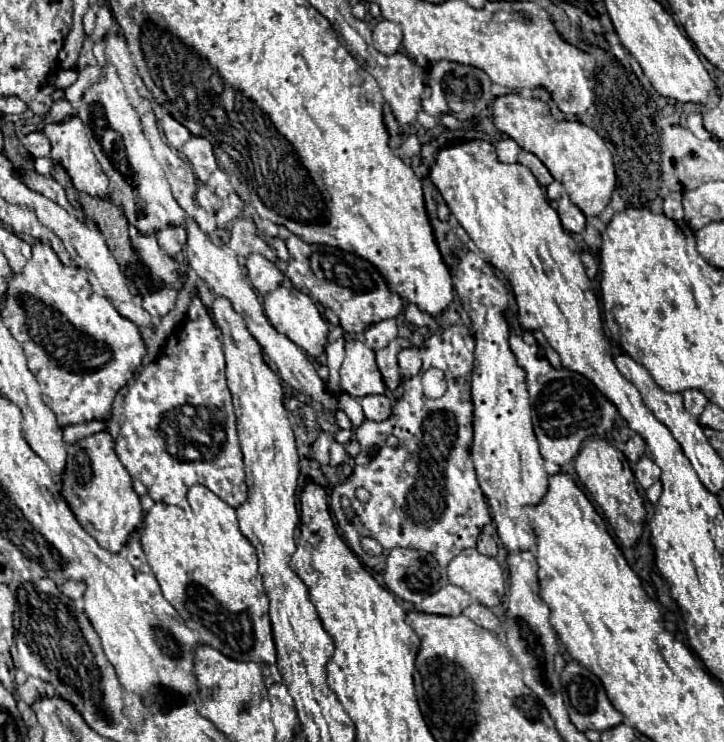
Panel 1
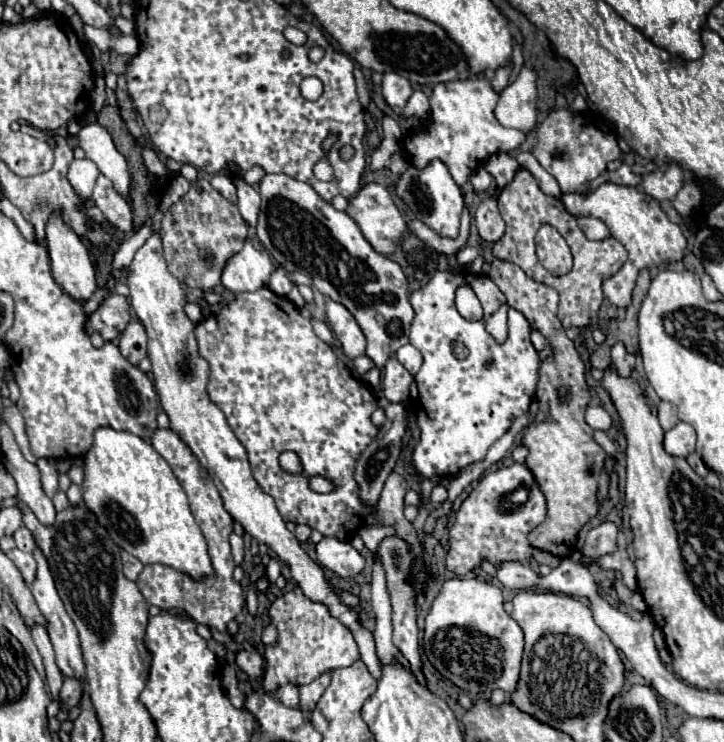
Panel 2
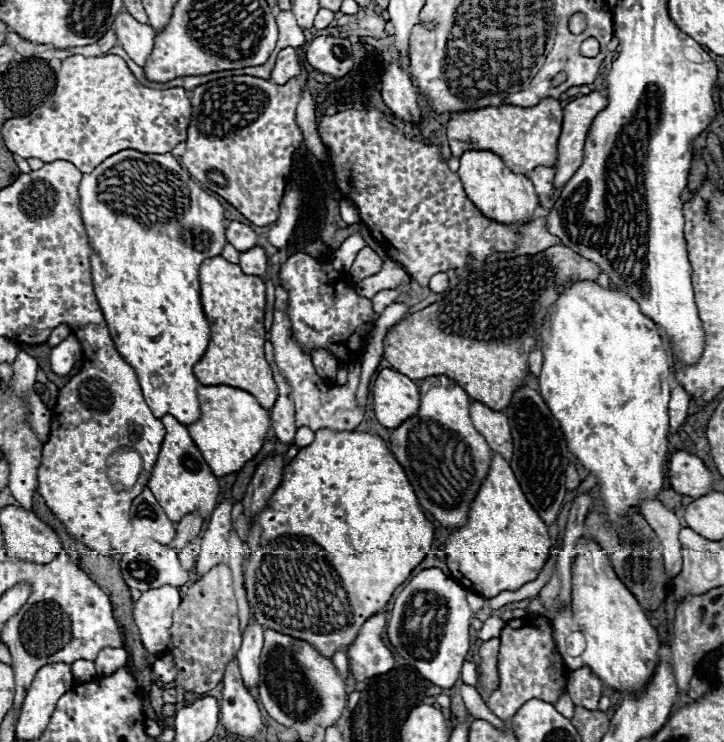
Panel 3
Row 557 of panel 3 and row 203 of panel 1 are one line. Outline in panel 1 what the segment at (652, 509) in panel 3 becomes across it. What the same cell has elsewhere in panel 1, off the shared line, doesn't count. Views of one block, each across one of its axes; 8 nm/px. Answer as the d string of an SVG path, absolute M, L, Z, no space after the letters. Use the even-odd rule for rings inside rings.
M672 192L664 198L664 216L670 220L682 220L684 210L682 210L682 194Z

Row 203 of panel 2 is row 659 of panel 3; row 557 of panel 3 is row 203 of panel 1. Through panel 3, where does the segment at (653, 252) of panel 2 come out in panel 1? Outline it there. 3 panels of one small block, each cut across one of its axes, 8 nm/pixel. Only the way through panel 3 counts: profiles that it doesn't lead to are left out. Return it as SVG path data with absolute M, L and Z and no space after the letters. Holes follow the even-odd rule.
M514 94L498 96L494 100L492 124L498 132L506 134L516 146L520 146L520 150L538 156L538 162L556 182L562 184L564 194L574 200L574 206L582 214L596 216L606 208L616 184L614 164L610 150L590 126L572 120L554 122L546 104Z

